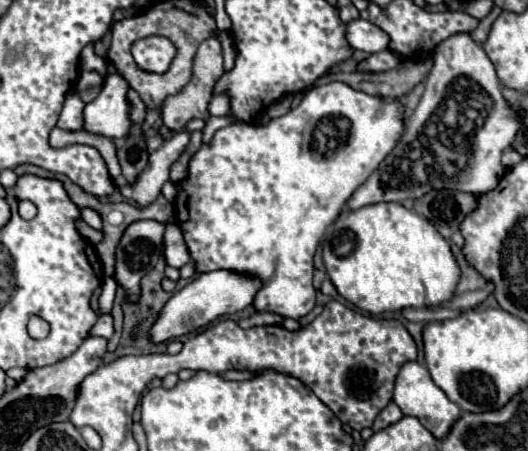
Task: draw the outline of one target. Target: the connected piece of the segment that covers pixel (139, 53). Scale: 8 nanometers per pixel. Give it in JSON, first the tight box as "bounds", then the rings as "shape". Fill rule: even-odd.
{"bounds":[132,35,176,73],"shape":[[[154,35],[132,45],[132,57],[138,59],[138,69],[146,73],[166,73],[170,69],[172,59],[176,57],[176,47],[170,39]]]}

